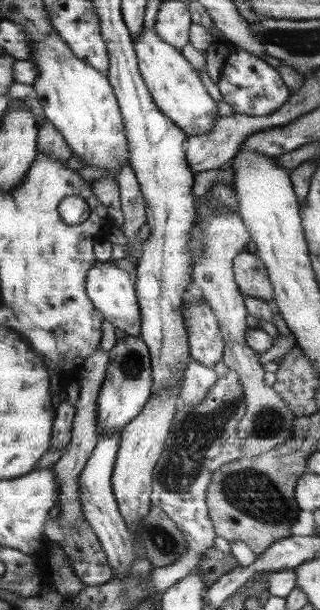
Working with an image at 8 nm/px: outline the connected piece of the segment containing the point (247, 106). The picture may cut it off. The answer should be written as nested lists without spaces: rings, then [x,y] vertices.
[[[228,44],[228,54],[224,59],[219,90],[223,102],[233,108],[235,114],[249,116],[267,116],[280,110],[291,98],[291,91],[280,73],[256,55],[251,55],[244,49]]]

